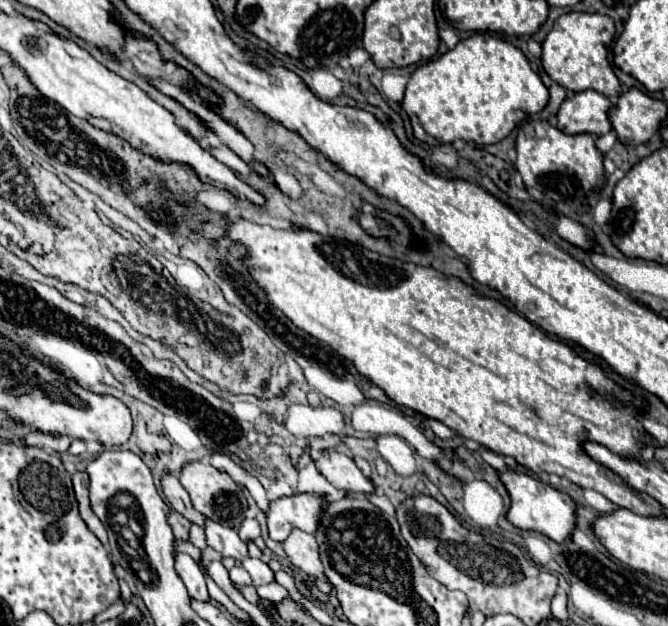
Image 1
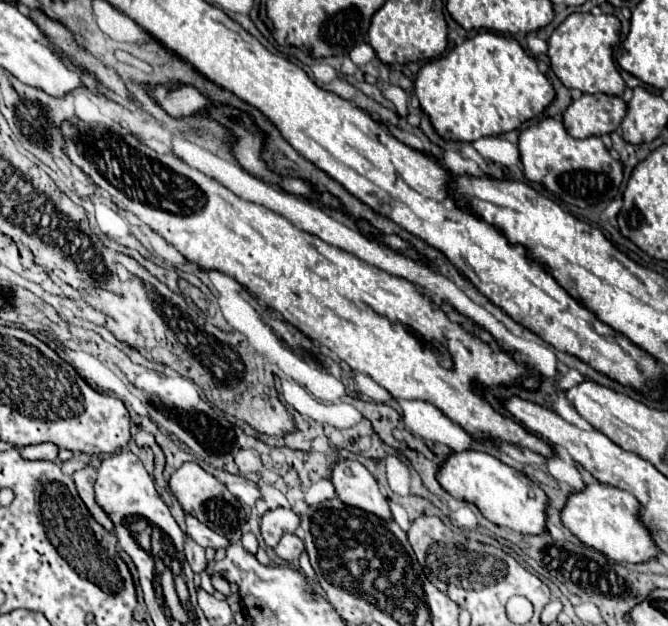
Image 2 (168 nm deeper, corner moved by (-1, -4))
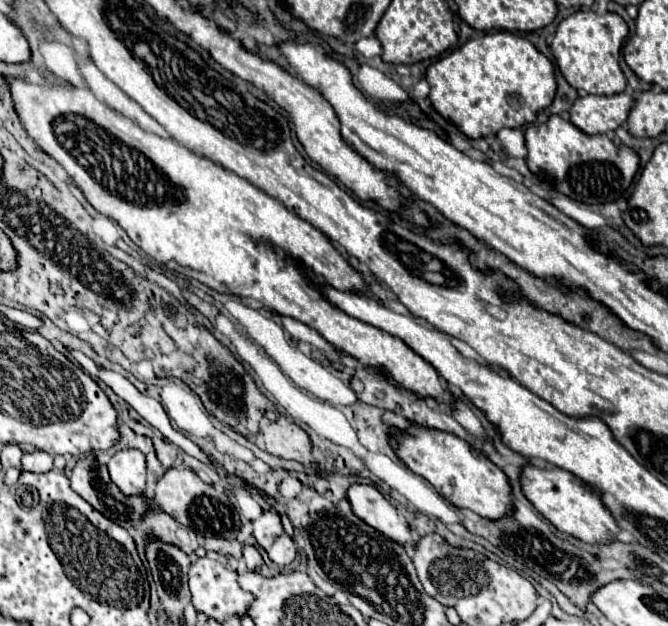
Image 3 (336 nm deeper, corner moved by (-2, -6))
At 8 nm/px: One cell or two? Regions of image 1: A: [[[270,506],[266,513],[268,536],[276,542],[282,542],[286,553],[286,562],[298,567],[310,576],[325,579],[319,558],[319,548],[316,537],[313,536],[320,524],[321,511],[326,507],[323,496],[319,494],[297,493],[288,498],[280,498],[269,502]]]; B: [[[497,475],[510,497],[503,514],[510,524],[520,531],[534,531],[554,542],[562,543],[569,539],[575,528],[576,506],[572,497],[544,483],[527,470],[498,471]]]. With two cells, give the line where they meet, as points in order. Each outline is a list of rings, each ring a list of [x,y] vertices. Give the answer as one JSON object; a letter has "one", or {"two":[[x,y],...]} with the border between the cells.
{"A":{"two":[[312,535],[308,531],[293,528],[283,539],[283,542]]},"B":"one"}

